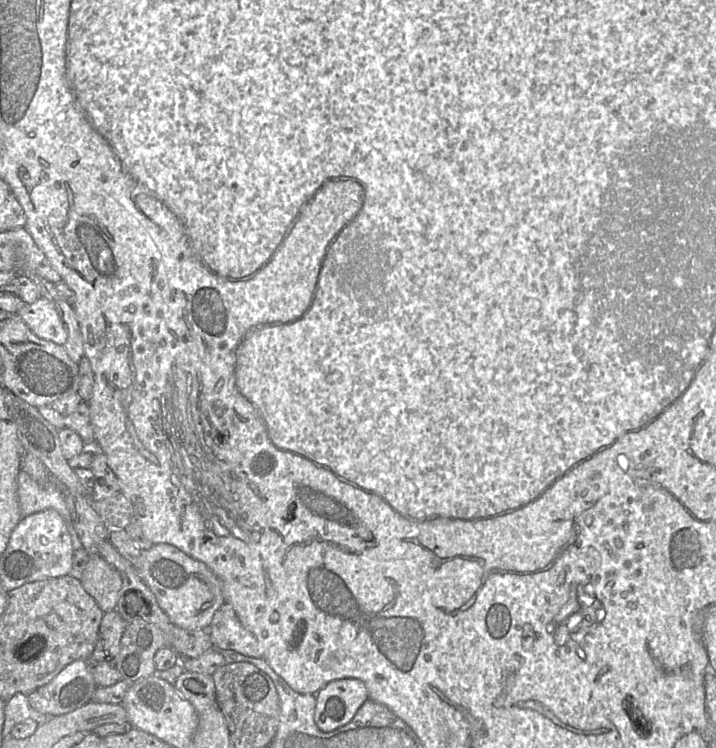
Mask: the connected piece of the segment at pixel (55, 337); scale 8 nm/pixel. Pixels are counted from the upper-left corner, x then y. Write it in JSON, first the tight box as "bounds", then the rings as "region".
{"bounds":[17,297,67,345],"region":[[[41,297],[33,303],[25,303],[17,314],[39,338],[58,345],[65,344],[67,330],[52,301]]]}

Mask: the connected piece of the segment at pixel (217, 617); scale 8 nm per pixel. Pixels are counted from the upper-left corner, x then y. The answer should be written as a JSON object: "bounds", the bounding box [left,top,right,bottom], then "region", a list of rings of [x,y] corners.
{"bounds":[208,601,262,657],"region":[[[227,601],[215,612],[208,632],[213,648],[262,657],[262,648],[256,637],[242,624],[233,606]]]}

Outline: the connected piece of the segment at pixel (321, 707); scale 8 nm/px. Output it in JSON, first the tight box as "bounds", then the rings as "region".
{"bounds":[316,679,368,732],"region":[[[359,679],[331,681],[316,694],[317,727],[323,732],[332,732],[348,724],[368,698],[366,685]]]}

